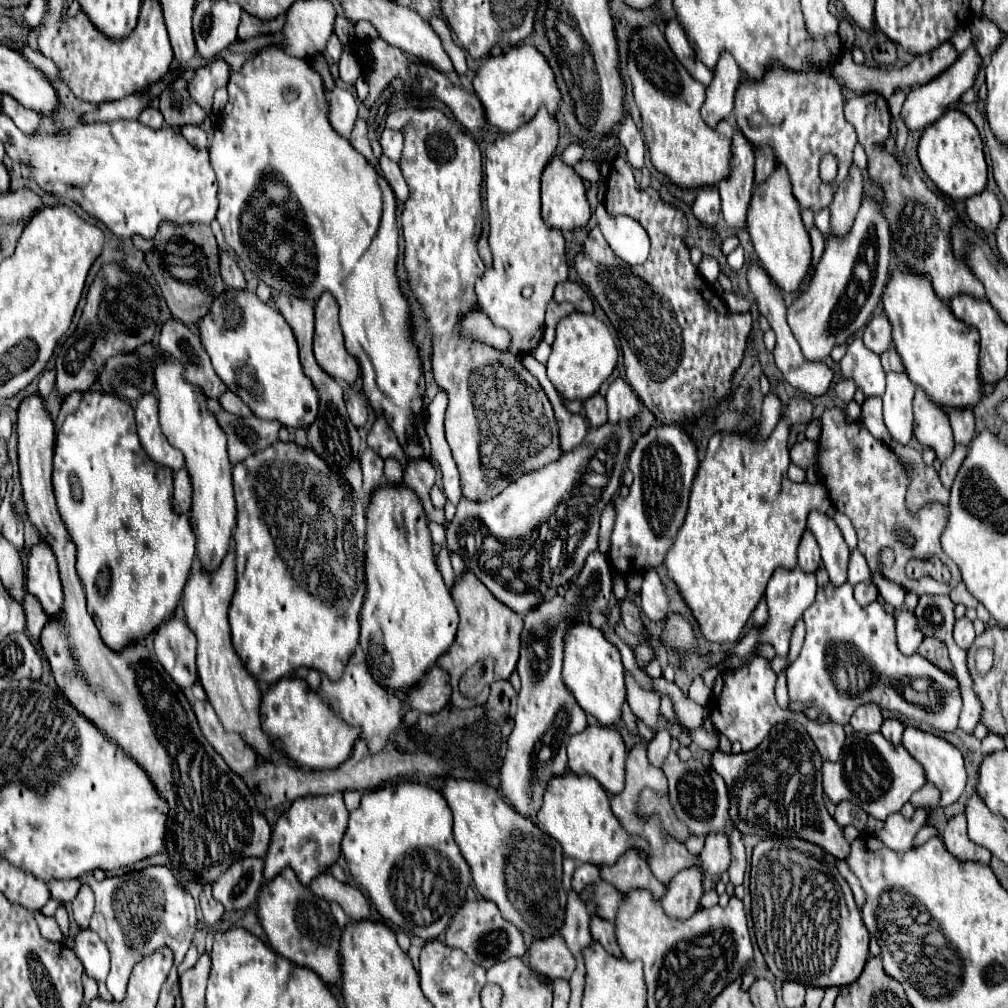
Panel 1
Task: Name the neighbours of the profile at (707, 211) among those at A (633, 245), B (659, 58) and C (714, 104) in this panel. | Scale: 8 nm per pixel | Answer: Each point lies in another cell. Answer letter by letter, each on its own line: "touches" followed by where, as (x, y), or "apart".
A: apart
B: touches (706, 186)
C: apart

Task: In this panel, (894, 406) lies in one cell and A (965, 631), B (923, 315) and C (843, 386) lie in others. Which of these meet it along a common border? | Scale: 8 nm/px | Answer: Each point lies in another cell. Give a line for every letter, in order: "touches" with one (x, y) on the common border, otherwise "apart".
A: apart
B: touches (910, 379)
C: apart

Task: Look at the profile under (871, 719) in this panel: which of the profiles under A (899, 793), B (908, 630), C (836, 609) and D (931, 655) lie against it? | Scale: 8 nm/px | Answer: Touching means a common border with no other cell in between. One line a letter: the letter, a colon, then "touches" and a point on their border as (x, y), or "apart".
A: touches (865, 732)
B: apart
C: touches (865, 702)
D: apart

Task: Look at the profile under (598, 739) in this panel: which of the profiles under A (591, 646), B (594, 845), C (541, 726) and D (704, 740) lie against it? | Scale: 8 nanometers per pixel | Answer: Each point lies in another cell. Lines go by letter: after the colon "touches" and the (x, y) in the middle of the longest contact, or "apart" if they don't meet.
A: touches (605, 724)
B: touches (594, 778)
C: touches (567, 744)
D: apart

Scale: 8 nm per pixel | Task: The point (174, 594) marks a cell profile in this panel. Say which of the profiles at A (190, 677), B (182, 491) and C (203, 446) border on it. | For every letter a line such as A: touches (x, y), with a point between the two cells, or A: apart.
A: touches (163, 622)
B: touches (171, 498)
C: touches (192, 532)

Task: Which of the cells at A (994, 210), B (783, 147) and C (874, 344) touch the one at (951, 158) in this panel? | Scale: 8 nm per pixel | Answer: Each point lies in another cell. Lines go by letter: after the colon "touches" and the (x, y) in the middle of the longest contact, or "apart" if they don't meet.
A: touches (975, 194)
B: apart
C: apart

